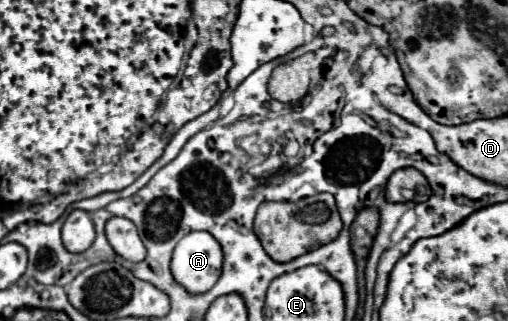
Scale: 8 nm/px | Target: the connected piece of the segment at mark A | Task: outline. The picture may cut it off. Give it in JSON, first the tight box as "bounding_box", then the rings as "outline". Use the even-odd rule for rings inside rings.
{"bounding_box":[170,232,222,294],"outline":[[[190,232],[174,248],[170,270],[188,294],[204,294],[222,272],[220,244],[208,232]]]}

